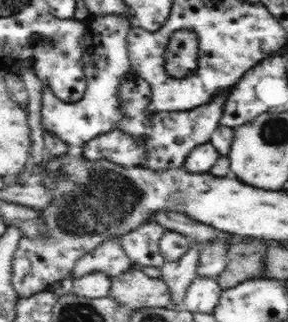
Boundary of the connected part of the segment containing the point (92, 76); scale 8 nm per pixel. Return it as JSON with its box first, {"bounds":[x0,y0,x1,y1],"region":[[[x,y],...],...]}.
{"bounds":[41,16,133,146],"region":[[[89,16],[83,20],[88,23],[87,31],[84,33],[84,74],[86,75],[87,85],[83,97],[77,101],[61,101],[49,88],[43,88],[41,101],[41,125],[44,132],[49,135],[57,136],[57,139],[63,140],[68,145],[82,146],[90,139],[97,137],[111,129],[117,128],[117,85],[121,81],[123,74],[132,71],[130,59],[127,51],[128,31],[133,25],[129,20],[119,16]]]}

